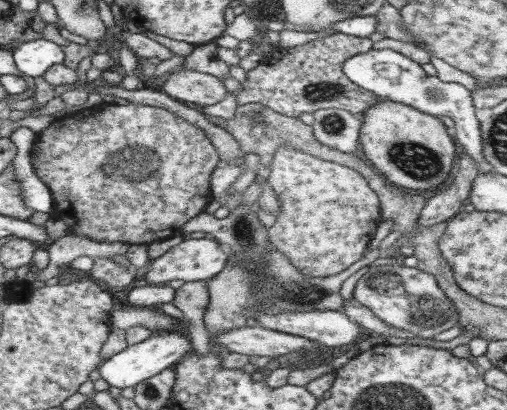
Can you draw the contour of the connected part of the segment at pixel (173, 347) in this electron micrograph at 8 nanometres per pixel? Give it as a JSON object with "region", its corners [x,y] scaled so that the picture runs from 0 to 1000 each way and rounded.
{"region":[[[308,812],[268,839],[250,844],[241,859],[205,876],[195,890],[193,912],[217,944],[243,949],[264,944],[268,937],[314,912],[327,898],[341,900],[357,873],[383,859],[369,812]]]}

